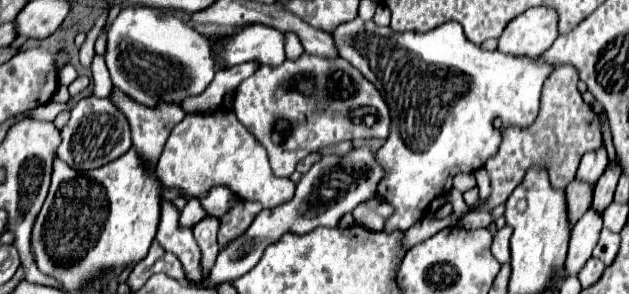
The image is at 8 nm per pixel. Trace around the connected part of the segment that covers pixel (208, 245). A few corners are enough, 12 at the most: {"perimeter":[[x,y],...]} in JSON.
{"perimeter":[[203,218],[193,226],[201,248],[201,266],[213,268],[217,258],[217,218]]}

